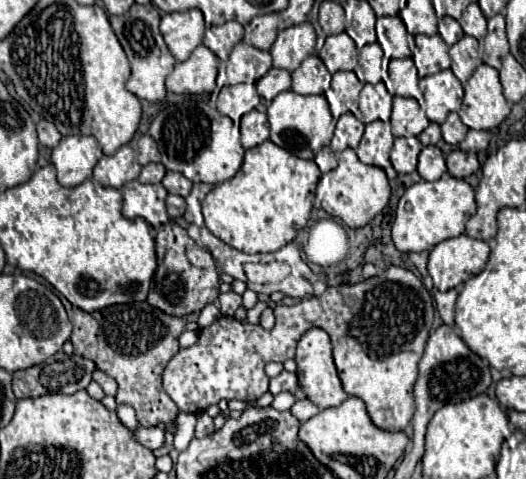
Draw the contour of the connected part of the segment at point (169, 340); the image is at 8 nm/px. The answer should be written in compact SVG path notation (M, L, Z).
M143 301L143 303L113 305L113 307L95 311L95 313L85 313L81 309L73 309L71 323L73 323L71 343L75 347L75 353L91 359L97 365L97 369L101 369L103 373L107 373L109 377L113 377L117 381L117 385L119 385L117 395L115 395L117 403L131 405L137 413L137 421L143 427L157 427L159 423L171 423L177 419L179 409L177 409L175 401L165 393L165 389L161 385L161 373L167 367L167 363L171 361L171 357L179 351L177 339L185 331L185 319L167 315Z

